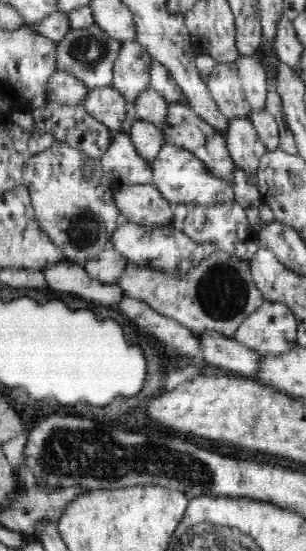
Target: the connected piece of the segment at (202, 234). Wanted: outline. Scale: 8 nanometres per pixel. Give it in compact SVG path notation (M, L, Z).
M235 200L189 207L182 230L191 240L211 242L215 244L217 250L228 252L239 260L250 261L259 247L259 234L251 229L245 209L241 208L241 205Z

